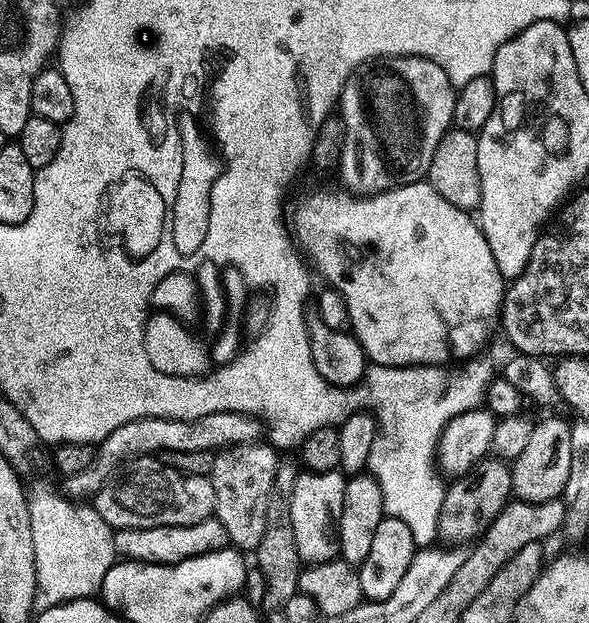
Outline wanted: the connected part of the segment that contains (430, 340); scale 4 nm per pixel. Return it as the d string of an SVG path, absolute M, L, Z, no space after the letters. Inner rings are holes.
M426 180L367 196L361 196L348 188L339 189L312 190L309 194L302 195L292 210L290 234L299 253L311 263L314 270L314 265L316 265L317 272L328 281L325 283L331 289L338 291L343 296L348 309L351 333L355 334L360 346L364 349L365 359L377 366L442 366L483 351L485 349L484 341L487 340L492 325L494 327L497 325L500 307L504 304L506 280L500 274L498 264L494 264L494 256L490 252L488 238L480 229L479 221L471 213L454 208L454 204L450 204L450 200L442 200L442 196L438 196L438 192L434 192L434 188Z

